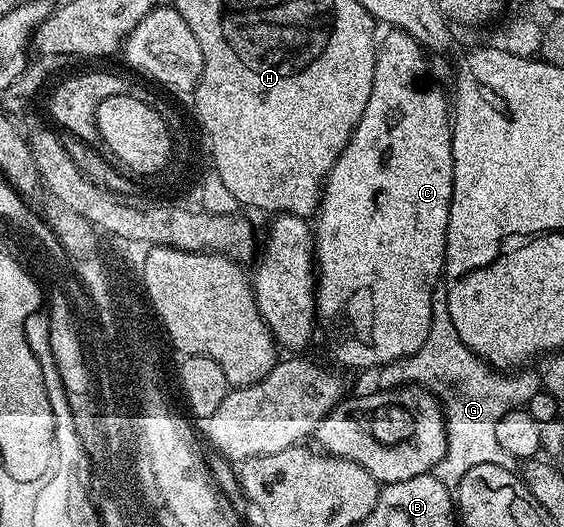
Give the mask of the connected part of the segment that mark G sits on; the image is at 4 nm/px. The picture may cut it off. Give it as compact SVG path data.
M439 285L433 290L433 316L427 341L423 341L414 355L376 368L375 375L380 390L391 391L409 384L423 387L437 396L445 412L447 449L445 456L437 462L435 474L444 487L453 489L463 477L467 477L467 469L475 469L475 465L491 465L495 457L501 455L499 441L495 441L495 425L499 425L499 417L524 408L539 390L538 372L525 370L529 369L516 373L494 369L463 345L459 333L455 333L455 325L451 325L444 286Z

